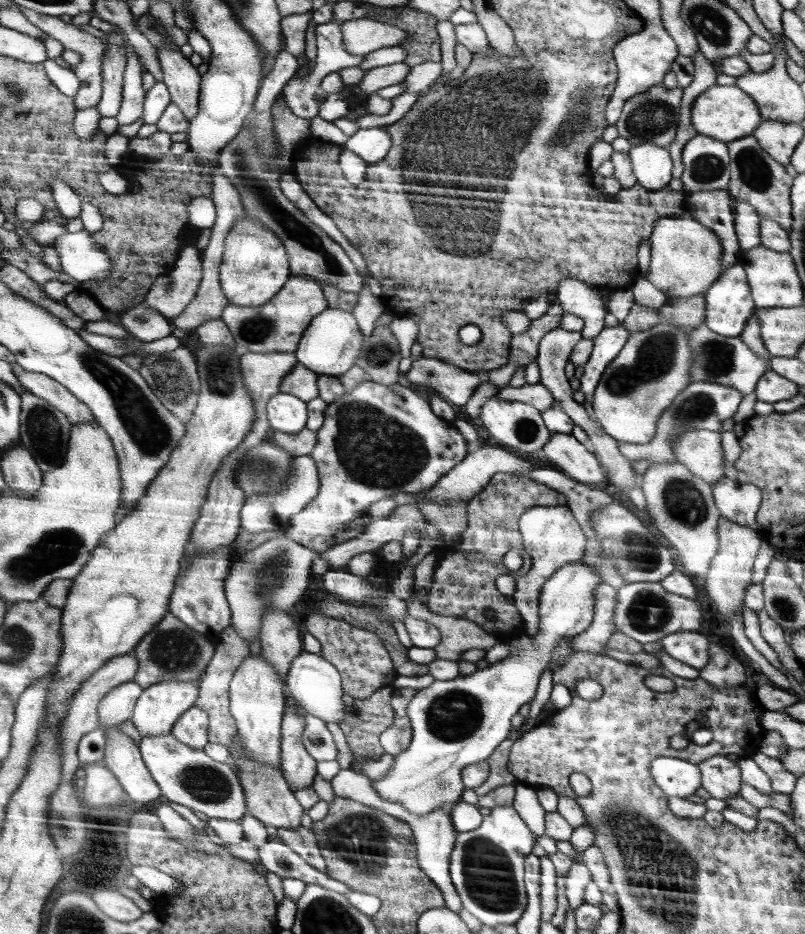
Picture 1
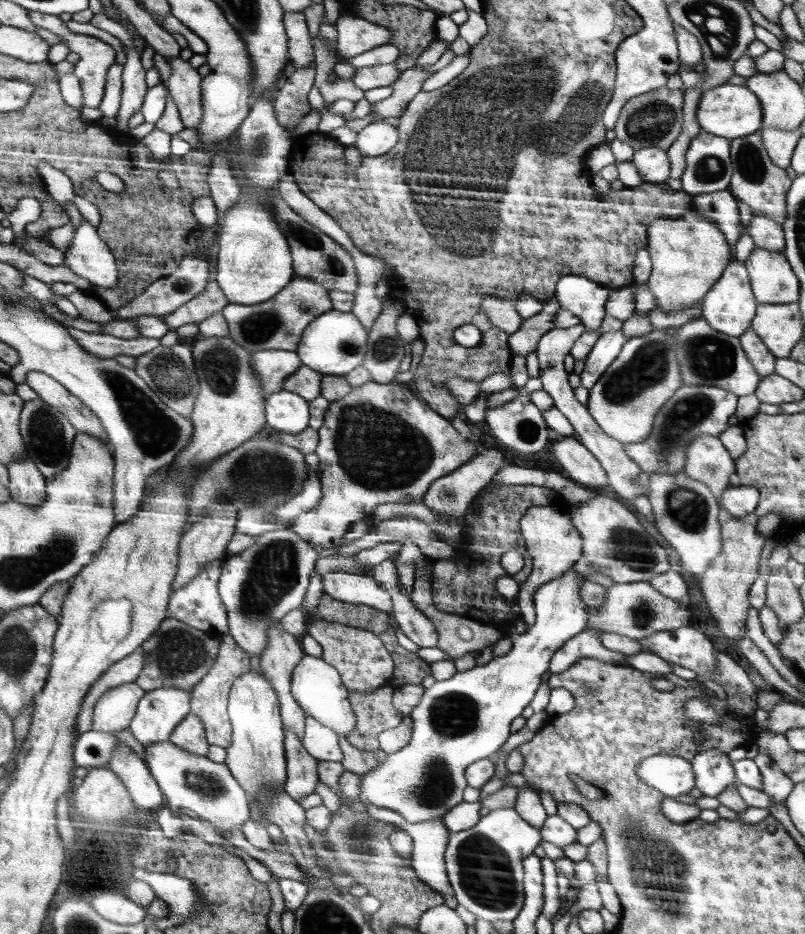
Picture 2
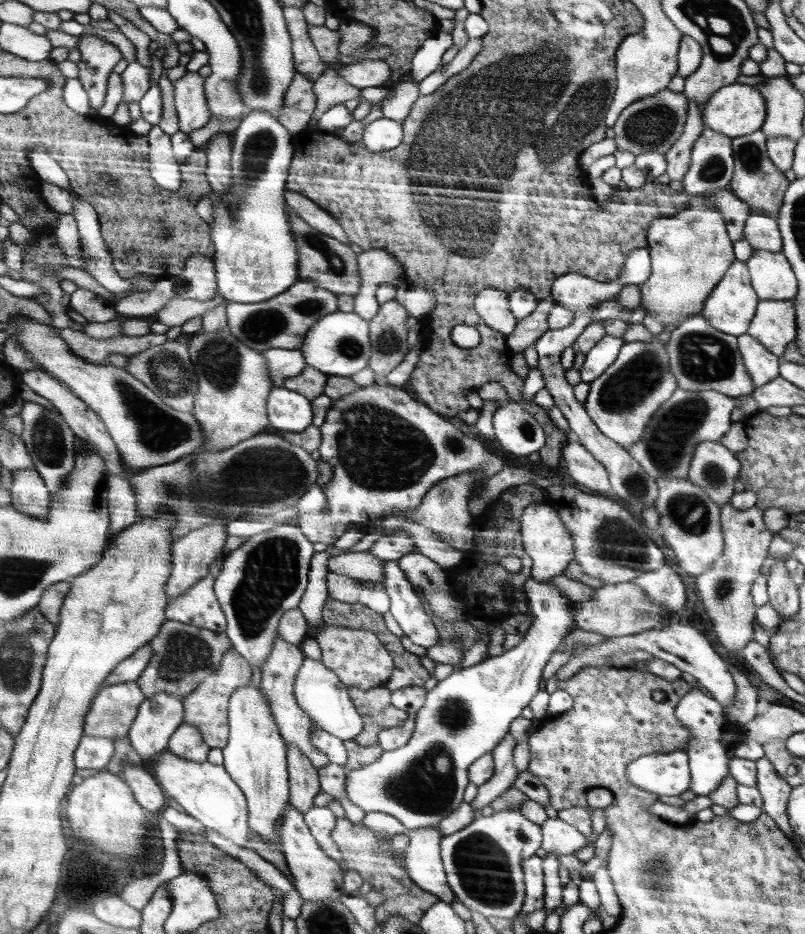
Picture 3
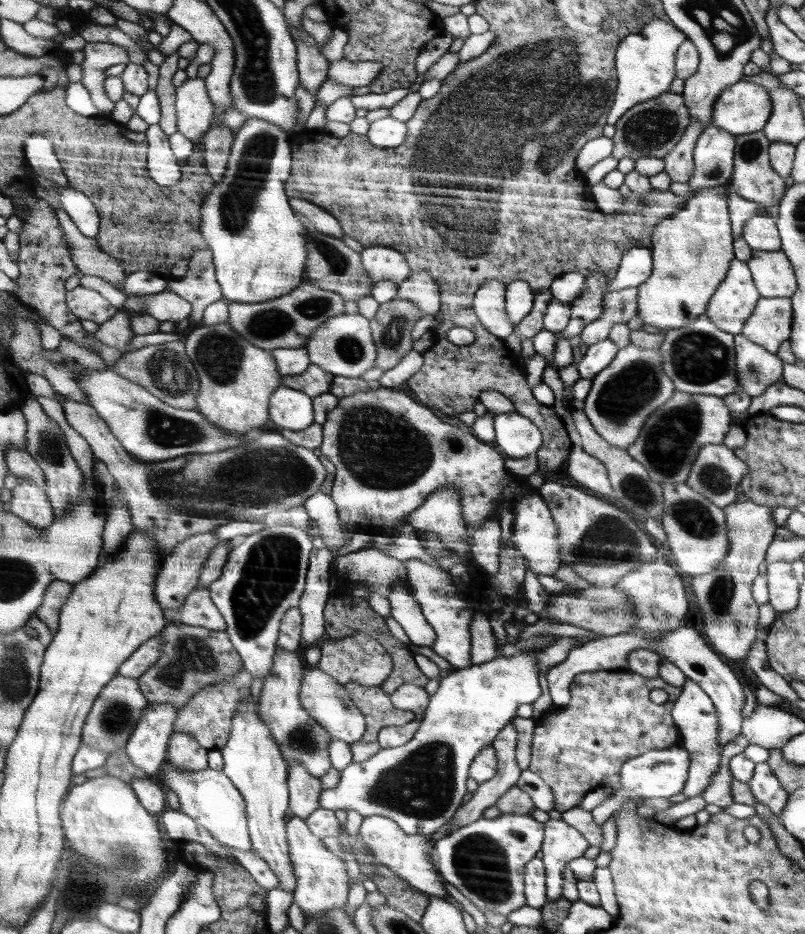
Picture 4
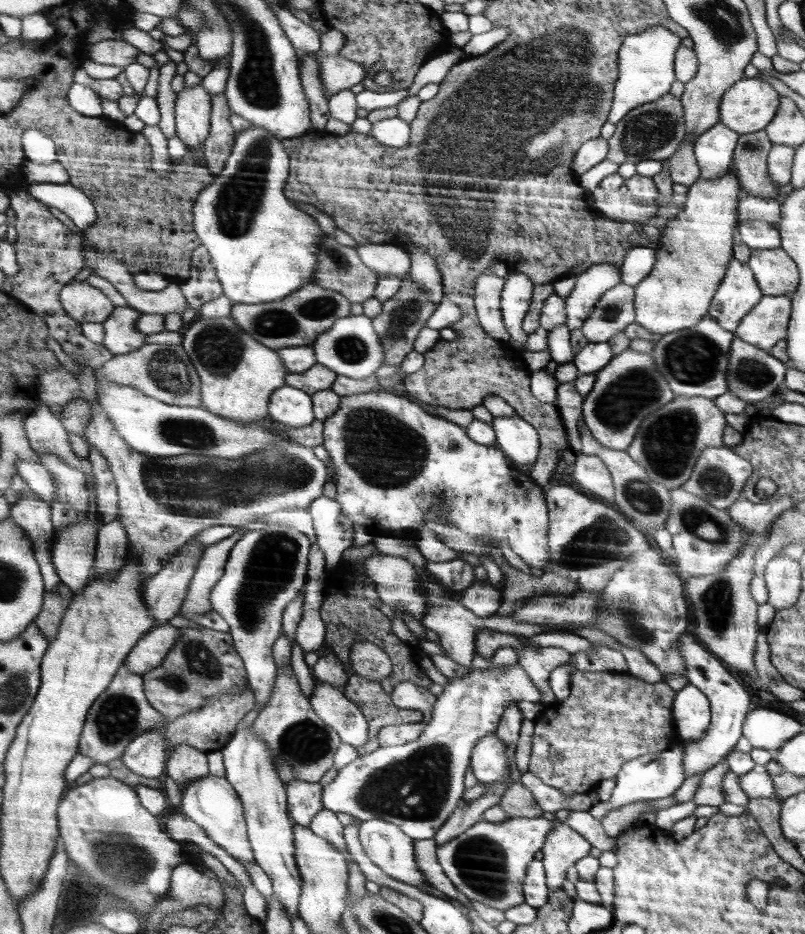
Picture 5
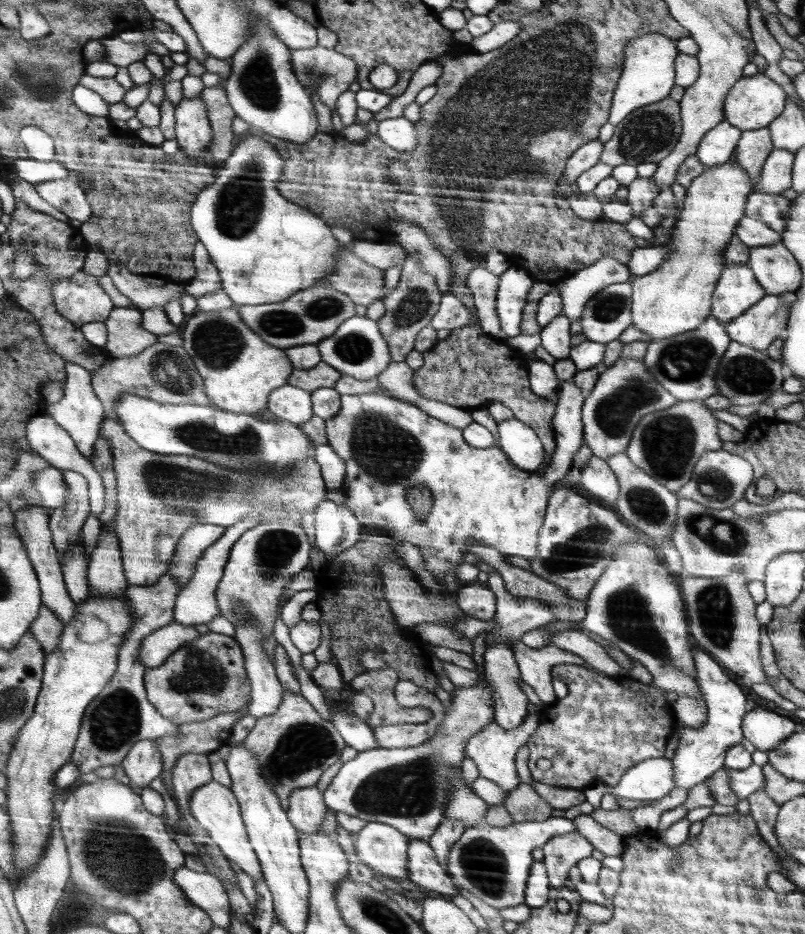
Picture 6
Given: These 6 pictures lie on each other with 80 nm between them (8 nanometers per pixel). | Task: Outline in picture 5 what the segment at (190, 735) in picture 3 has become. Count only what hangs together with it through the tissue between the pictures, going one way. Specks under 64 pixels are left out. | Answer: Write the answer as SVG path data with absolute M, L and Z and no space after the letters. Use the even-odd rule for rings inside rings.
M181 744L170 753L167 770L182 792L184 788L188 788L188 784L206 779L210 775L208 768L207 752L196 750L187 744Z

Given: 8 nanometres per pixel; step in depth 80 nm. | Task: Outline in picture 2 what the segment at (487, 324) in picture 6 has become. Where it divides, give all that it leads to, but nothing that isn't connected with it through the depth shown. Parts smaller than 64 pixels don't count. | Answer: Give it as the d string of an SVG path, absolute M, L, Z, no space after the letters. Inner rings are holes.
M486 297L480 304L480 310L488 317L496 328L502 332L512 334L524 323L524 318L516 313L514 308L515 299L500 299L498 297Z

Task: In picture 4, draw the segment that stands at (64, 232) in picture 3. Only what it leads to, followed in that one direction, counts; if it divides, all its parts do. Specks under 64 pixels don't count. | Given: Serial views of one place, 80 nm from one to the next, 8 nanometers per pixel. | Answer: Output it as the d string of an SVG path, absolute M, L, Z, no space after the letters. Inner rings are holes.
M58 208L57 213L79 270L88 275L104 278L122 288L124 281L129 279L123 264L102 250L98 239L86 236L66 209Z

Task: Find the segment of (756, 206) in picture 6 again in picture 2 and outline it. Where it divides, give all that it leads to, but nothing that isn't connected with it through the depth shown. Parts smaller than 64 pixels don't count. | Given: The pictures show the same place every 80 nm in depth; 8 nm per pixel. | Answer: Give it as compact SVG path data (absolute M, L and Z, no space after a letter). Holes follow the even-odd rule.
M724 189L693 195L691 202L693 209L719 225L731 245L731 258L735 260L735 246L746 222L739 217L739 200Z

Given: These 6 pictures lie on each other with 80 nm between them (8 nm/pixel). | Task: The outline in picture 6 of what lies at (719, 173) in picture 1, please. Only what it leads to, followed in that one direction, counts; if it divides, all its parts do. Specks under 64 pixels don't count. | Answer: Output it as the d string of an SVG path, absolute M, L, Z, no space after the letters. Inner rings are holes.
M728 121L719 122L701 138L695 155L706 169L731 160L742 134Z

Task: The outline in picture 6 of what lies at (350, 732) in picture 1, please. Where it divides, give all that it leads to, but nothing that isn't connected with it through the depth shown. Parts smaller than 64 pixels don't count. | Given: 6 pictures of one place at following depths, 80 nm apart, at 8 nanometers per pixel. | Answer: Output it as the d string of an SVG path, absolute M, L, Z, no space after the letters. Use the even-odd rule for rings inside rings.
M382 668L360 673L350 682L352 694L365 694L372 700L374 708L367 718L372 729L397 724L420 724L426 722L432 711L425 707L407 708L396 704L394 686L400 680L394 669Z

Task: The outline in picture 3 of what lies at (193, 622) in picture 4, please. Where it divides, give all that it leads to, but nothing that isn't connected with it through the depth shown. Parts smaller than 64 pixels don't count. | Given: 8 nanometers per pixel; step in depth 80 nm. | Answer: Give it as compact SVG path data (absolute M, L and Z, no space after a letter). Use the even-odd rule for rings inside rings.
M203 576L179 599L171 601L167 610L168 621L179 620L184 624L196 625L214 632L225 632L226 613L215 595L215 576Z

